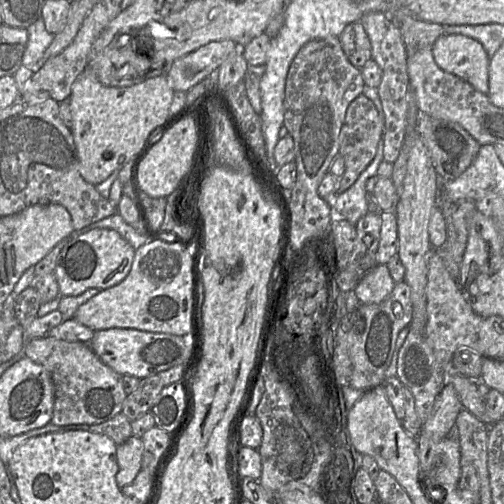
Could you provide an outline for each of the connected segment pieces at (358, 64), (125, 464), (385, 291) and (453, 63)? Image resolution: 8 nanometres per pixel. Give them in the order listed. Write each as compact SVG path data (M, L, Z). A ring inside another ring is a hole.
M360 22L348 24L339 36L344 54L356 68L362 68L372 59L371 44Z
M131 436L117 447L118 473L116 481L123 487L131 484L142 468L143 443L141 437Z
M377 264L358 282L353 292L363 304L379 304L391 294L396 283L386 265Z
M444 34L432 46L436 64L444 71L488 94L489 60L478 41L459 34Z

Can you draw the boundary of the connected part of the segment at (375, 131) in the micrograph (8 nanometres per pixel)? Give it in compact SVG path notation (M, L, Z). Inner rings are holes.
M360 95L350 103L339 135L339 155L344 159L345 172L337 182L335 195L350 188L374 159L378 143L383 137L383 130L383 121L381 121L378 111L370 99Z

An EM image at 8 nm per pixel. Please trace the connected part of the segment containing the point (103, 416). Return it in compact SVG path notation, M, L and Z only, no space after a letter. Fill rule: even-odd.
M45 336L27 340L22 355L42 365L51 375L55 397L52 424L101 424L122 412L127 397L123 376L106 366L87 344Z

